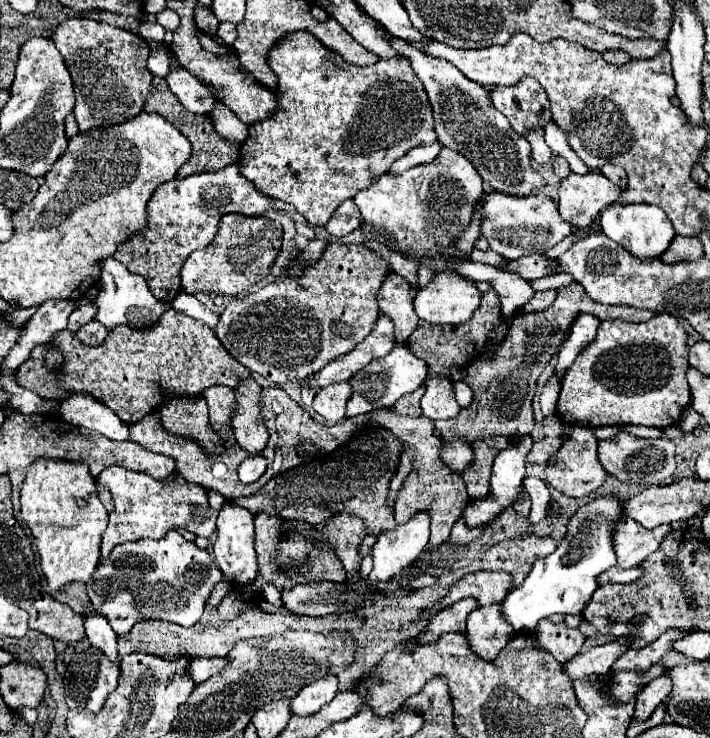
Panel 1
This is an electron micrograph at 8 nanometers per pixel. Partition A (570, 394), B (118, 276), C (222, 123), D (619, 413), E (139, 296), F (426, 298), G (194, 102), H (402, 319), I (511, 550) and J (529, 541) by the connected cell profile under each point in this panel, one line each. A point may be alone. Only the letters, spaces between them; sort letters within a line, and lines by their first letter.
A D
B E
C
F
G
H
I J

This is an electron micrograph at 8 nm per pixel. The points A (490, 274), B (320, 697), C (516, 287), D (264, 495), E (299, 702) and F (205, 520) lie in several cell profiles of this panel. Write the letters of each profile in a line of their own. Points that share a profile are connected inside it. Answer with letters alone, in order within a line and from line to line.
A C
B E
D
F

